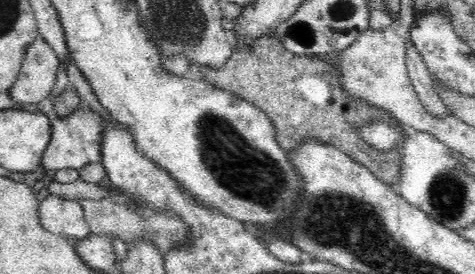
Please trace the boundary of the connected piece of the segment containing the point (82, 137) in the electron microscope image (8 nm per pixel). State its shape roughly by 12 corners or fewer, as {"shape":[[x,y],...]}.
{"shape":[[89,107],[50,123],[41,168],[101,163],[103,118]]}

